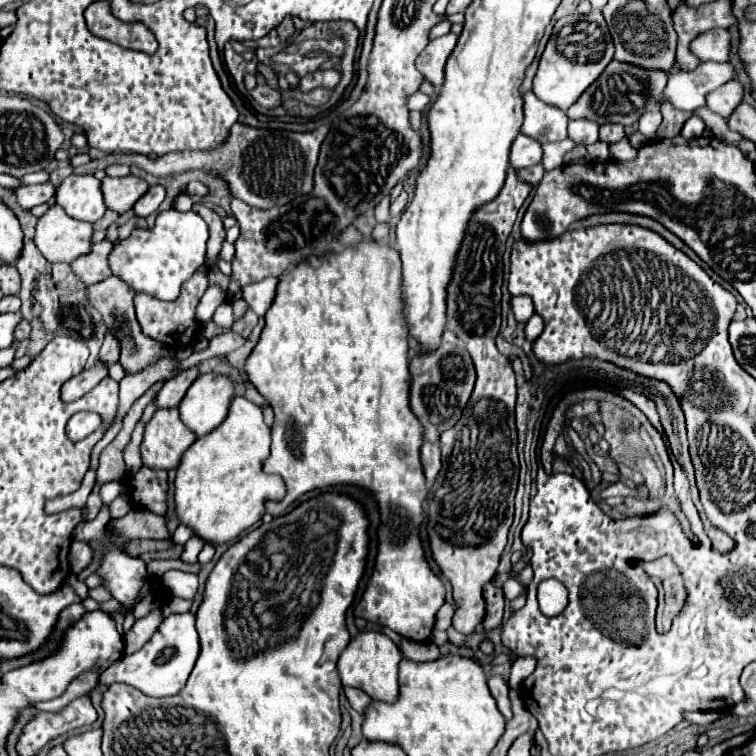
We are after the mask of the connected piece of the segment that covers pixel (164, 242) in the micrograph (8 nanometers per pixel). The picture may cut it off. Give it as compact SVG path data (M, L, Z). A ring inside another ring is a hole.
M167 210L157 216L153 230L133 230L127 240L115 244L109 264L113 274L131 284L137 292L147 292L161 300L177 300L181 284L205 262L207 224L195 212Z

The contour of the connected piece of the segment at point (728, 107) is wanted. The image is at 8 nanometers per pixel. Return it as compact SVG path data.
M731 80L723 86L719 86L717 90L713 90L707 96L707 108L721 114L721 116L729 116L739 104L743 102L743 84L739 80Z

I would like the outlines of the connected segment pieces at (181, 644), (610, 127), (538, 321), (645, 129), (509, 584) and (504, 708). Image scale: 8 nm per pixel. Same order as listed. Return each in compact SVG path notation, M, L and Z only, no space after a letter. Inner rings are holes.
M191 612L187 614L171 614L163 620L159 630L153 634L153 638L133 654L125 654L121 660L115 661L101 678L101 684L113 684L123 682L137 690L141 690L147 696L163 698L163 696L175 696L183 690L193 664L199 656L199 636L195 630L195 616ZM171 650L171 652L165 652Z
M607 124L599 128L599 140L607 142L607 144L615 144L619 140L625 138L625 130L623 126L615 126L615 124Z
M533 314L525 326L525 334L527 334L527 340L537 340L539 334L543 332L543 318L539 314Z
M659 110L645 112L643 118L638 120L638 130L647 136L647 138L653 138L655 130L659 128L659 124L661 124L661 112Z
M509 576L509 578L507 578L507 582L505 582L503 586L505 598L507 598L509 601L512 601L516 599L519 594L522 593L522 591L522 585L513 576Z
M491 676L491 678L489 678L489 688L491 688L493 698L497 700L497 706L499 706L501 714L503 714L507 720L511 720L511 718L513 718L513 712L511 712L509 686L507 686L507 682L505 682L501 676Z

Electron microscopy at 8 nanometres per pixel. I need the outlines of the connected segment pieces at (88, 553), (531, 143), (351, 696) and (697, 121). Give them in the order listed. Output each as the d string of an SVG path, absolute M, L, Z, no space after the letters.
M75 540L71 544L71 550L69 550L69 564L71 564L71 570L75 574L79 574L81 570L85 570L93 560L93 548L87 544L87 542L79 542Z
M519 134L511 146L511 166L517 170L533 166L533 164L541 162L541 154L543 154L543 150L541 150L539 142L535 142L533 138L529 138L525 134Z
M345 688L345 696L347 696L349 704L353 706L353 710L357 710L359 714L365 714L367 706L371 704L371 698L367 698L367 694L363 694L361 690L355 690L355 688Z
M691 116L691 118L685 122L685 126L683 126L683 130L681 130L681 136L683 136L683 138L697 138L697 136L703 134L703 130L705 130L705 122L703 122L699 116Z

